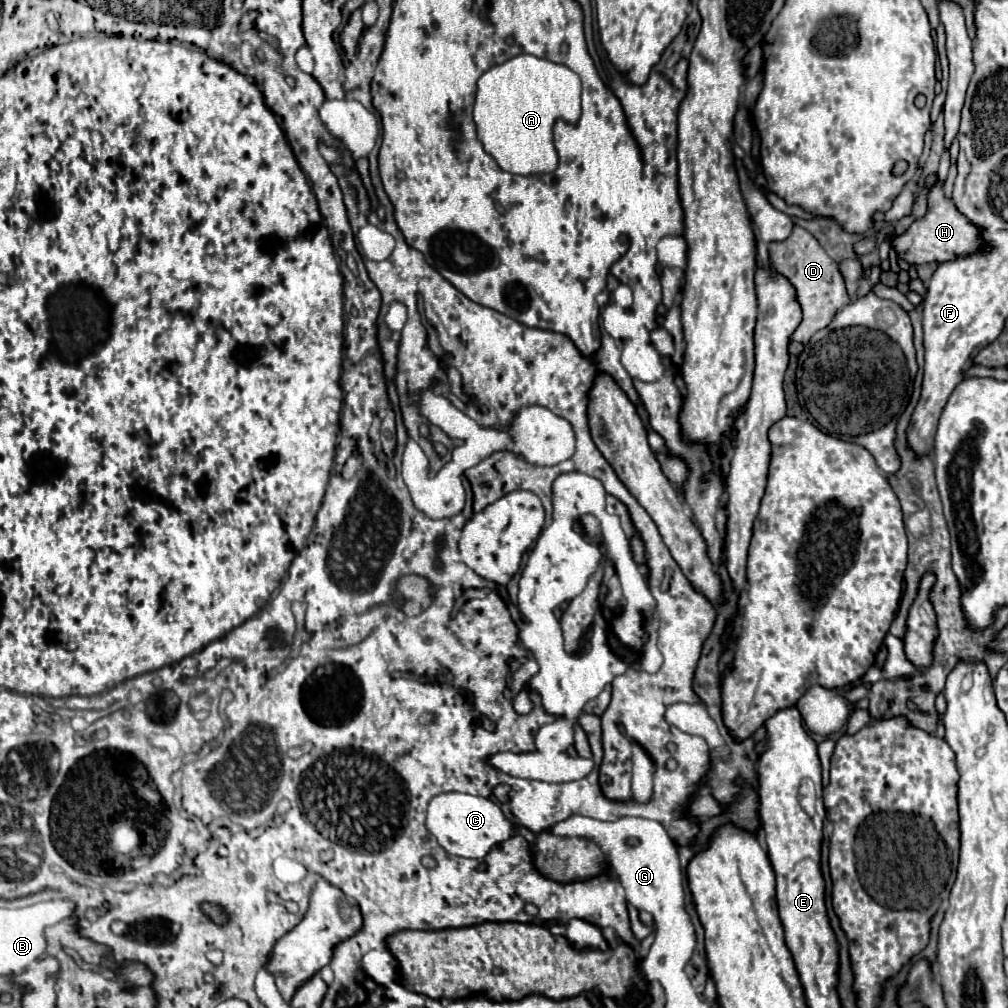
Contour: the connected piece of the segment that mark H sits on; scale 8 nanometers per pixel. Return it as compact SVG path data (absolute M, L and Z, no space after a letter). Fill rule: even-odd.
M941 185L933 187L925 215L915 219L905 233L891 237L891 247L895 249L895 253L911 265L913 263L921 265L921 263L929 263L929 261L943 263L957 255L967 255L967 253L975 251L979 245L981 245L981 239L979 239L977 229L969 223L969 219L965 219L965 215L961 215L957 211L957 207L951 201L947 201L943 197Z

